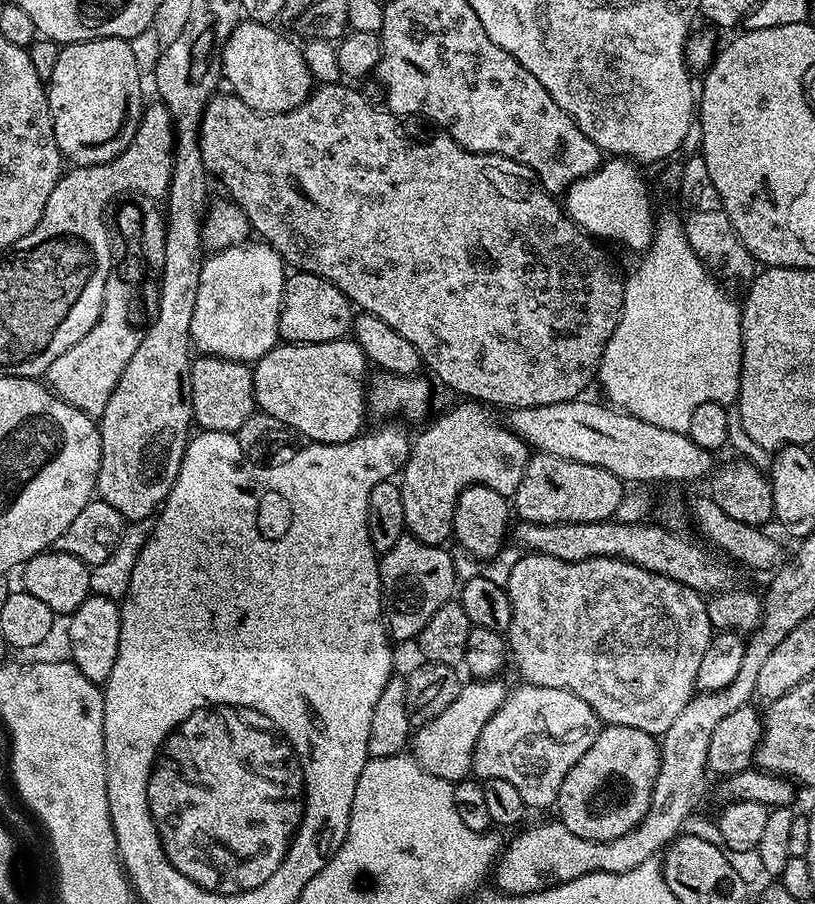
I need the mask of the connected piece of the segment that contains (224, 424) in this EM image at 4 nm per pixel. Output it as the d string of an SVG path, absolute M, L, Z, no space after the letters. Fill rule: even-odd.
M197 355L190 370L190 394L195 427L205 432L235 434L242 422L246 422L246 418L250 418L257 411L252 368L243 360Z

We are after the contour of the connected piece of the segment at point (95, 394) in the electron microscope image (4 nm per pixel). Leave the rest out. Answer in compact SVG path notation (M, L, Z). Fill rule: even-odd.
M109 294L102 302L102 314L98 322L82 338L82 342L74 342L58 362L50 362L46 373L47 387L51 388L60 399L70 406L82 410L93 418L106 410L106 402L114 394L118 380L126 366L130 366L130 358L134 358L134 350L138 350L141 333L132 329L132 302L126 296Z

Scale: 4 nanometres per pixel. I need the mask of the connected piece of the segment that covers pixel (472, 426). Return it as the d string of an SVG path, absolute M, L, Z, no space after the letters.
M456 402L445 416L434 421L420 437L410 444L410 455L398 476L400 493L402 494L402 510L406 514L404 527L407 535L418 538L418 542L447 545L452 536L454 510L458 498L472 484L490 486L490 490L498 490L498 494L512 498L518 490L518 482L522 482L522 474L526 474L526 466L530 449L521 436L513 434L512 429L503 423L496 424L492 417L493 409L479 402Z

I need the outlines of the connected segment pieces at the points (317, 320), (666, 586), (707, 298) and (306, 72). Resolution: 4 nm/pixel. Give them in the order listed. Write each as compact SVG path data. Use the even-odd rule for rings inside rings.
M313 272L287 277L284 304L280 308L280 340L290 344L321 344L343 340L354 328L354 305L334 282Z
M524 554L521 560L512 564L506 579L508 597L512 607L512 621L510 630L506 633L507 647L510 649L511 659L516 659L523 679L534 686L554 686L554 690L570 690L570 694L578 694L590 710L605 725L617 724L618 726L634 726L634 730L646 730L646 734L660 738L666 730L682 714L682 706L690 702L697 691L696 679L698 678L698 665L706 655L706 646L710 646L714 629L708 613L708 600L701 593L690 586L677 580L666 578L662 574L654 574L642 566L632 564L628 560L620 560L616 556L599 556L589 560L570 562L553 556L539 554Z
M679 211L659 213L656 216L656 230L652 237L652 245L643 255L644 260L632 272L632 277L624 280L624 301L622 302L622 314L610 342L604 347L604 356L600 359L598 369L598 384L604 387L604 392L608 396L621 396L628 400L626 410L632 416L642 418L654 426L662 426L662 430L674 430L687 434L690 430L690 417L694 415L694 410L702 406L702 402L718 402L725 406L731 405L734 398L740 395L740 371L742 370L742 326L740 325L741 305L736 304L728 297L728 292L711 276L708 264L701 260L700 256L694 252L687 241L684 233L682 216Z
M244 18L224 44L220 59L223 79L232 87L229 89L234 95L242 102L246 102L246 106L250 106L255 112L289 112L302 106L312 95L313 74L307 66L301 45L299 43L296 45L297 41L289 36L283 36L272 24L259 24Z

